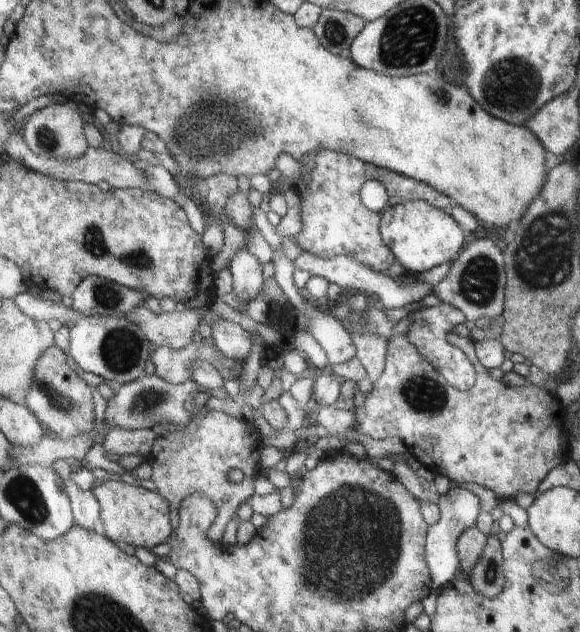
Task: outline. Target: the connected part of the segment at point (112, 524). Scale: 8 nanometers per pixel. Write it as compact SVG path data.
M127 480L104 481L92 490L100 506L104 535L113 542L124 541L136 547L152 550L170 539L171 519L168 519L168 501L159 493L151 492Z

